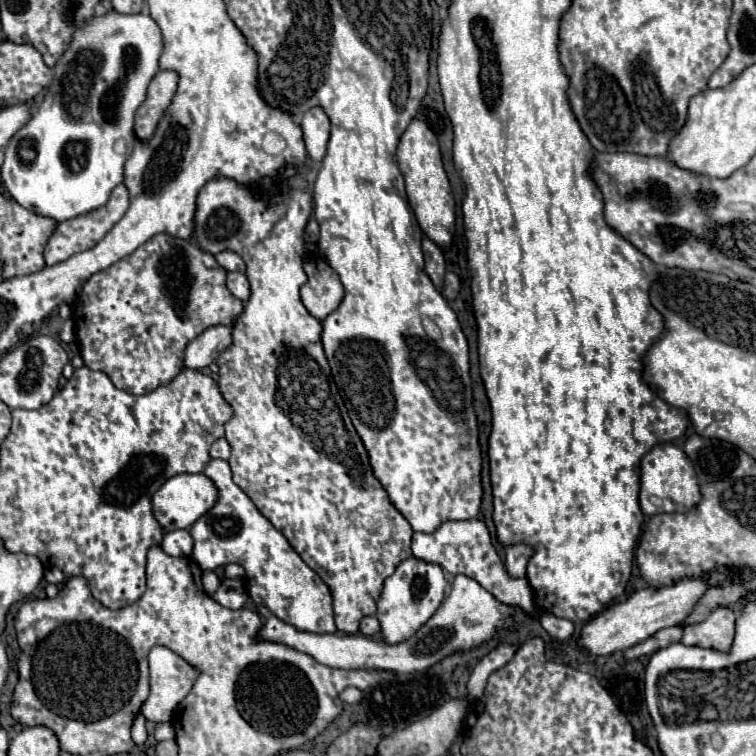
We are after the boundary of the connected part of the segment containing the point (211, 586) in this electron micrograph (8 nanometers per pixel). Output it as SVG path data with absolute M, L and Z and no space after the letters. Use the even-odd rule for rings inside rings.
M204 571L204 573L202 573L202 583L204 583L206 593L212 595L212 593L218 589L218 585L220 585L220 577L218 577L214 571Z

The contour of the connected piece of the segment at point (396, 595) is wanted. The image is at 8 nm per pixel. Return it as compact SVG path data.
M410 557L402 561L396 571L384 581L382 597L378 601L378 621L382 625L382 637L386 643L400 643L414 635L442 605L446 595L448 581L444 579L444 571L440 565L418 561Z

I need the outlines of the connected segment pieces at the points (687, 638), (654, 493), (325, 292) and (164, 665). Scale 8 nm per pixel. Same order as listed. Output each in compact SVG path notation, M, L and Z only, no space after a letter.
M728 607L714 609L704 621L694 625L684 625L684 645L698 645L704 649L728 651L734 639L736 615Z
M658 443L642 457L642 487L640 487L640 507L644 515L656 513L682 513L692 509L700 501L698 477L694 473L694 465L686 453L672 443Z
M324 259L306 261L304 271L308 275L308 283L300 289L302 303L312 317L322 321L340 305L344 287L338 273Z
M154 647L150 651L150 697L144 701L140 713L148 721L154 721L154 723L170 721L174 709L190 693L198 675L200 675L200 671L194 665L190 665L188 661L184 661L180 655L176 655L174 651L166 649L166 647Z

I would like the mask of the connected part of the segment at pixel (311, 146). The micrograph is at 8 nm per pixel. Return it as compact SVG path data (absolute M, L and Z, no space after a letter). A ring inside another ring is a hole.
M320 107L310 109L302 117L302 133L306 143L306 153L312 161L322 161L326 155L326 145L330 137L330 121Z

